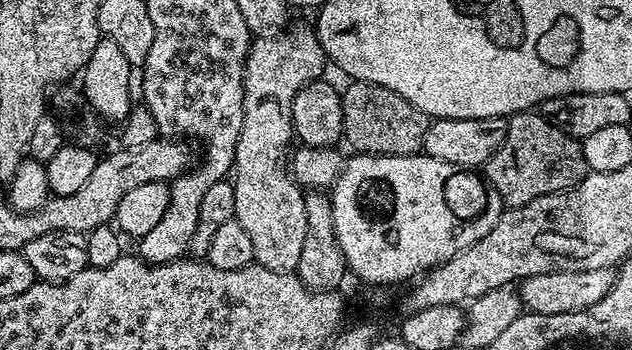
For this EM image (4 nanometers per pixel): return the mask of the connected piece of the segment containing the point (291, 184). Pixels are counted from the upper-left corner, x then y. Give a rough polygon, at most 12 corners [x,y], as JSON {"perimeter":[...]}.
{"perimeter":[[306,23],[246,55],[234,218],[255,262],[297,270],[292,101],[328,67]]}

